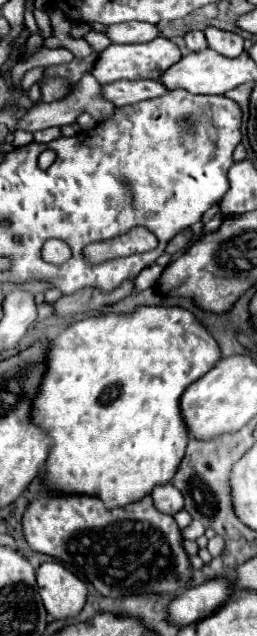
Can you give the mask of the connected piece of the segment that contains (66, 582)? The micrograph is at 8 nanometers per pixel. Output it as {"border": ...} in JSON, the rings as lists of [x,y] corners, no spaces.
{"border":[[[44,562],[36,572],[36,580],[46,612],[52,618],[64,620],[82,612],[88,594],[86,584],[60,562]]]}

